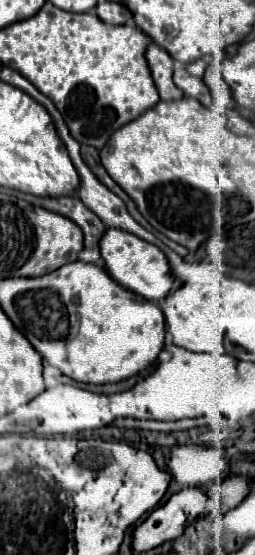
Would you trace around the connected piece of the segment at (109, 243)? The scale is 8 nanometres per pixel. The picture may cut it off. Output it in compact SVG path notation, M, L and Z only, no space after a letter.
M105 229L101 241L99 241L99 251L105 261L107 273L125 289L139 293L145 299L159 301L167 297L175 289L175 277L171 275L171 267L163 255L163 251L133 233L121 231L121 229Z

